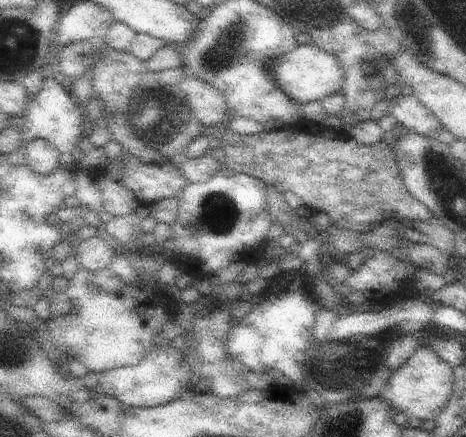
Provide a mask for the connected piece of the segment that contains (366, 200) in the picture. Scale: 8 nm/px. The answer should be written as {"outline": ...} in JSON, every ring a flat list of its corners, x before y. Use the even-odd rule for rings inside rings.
{"outline":[[305,117,291,127,254,135,238,134,223,128,224,164,239,173,253,175,276,186,284,195,292,192,302,199,304,209,324,212,337,229,372,232,388,218,402,222,428,222,432,212,406,188,394,151,386,141,372,146,360,144,347,132,332,130]]}

